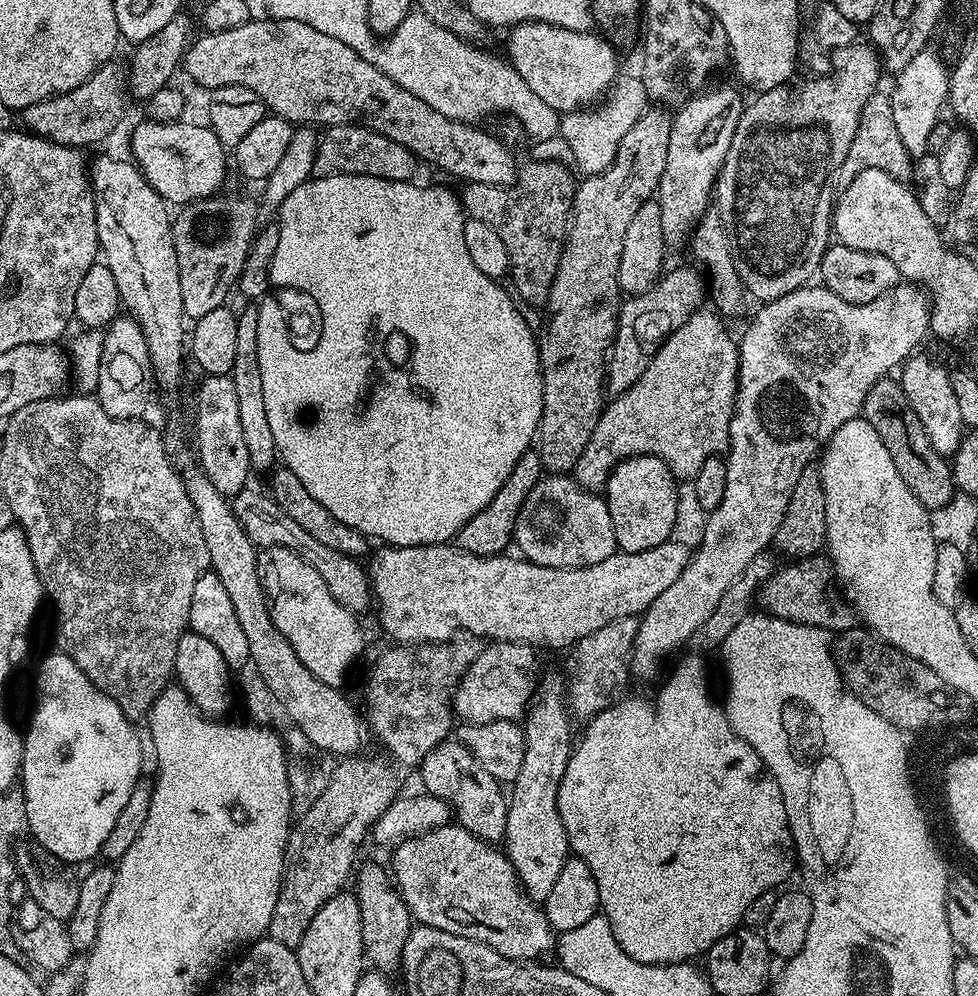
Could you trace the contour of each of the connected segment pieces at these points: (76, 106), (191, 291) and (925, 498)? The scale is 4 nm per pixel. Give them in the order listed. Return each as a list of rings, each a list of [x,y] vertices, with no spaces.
[[[109,62],[103,64],[94,74],[90,74],[90,78],[86,78],[86,82],[82,82],[82,86],[78,86],[74,90],[70,90],[66,94],[58,94],[52,96],[49,100],[39,100],[34,106],[26,106],[22,109],[24,116],[24,124],[29,133],[33,137],[51,140],[53,144],[67,144],[69,148],[87,149],[87,144],[103,145],[110,130],[118,124],[118,120],[124,117],[126,103],[124,96],[128,92],[128,74],[125,65],[117,62]]]
[[[224,195],[208,196],[205,200],[193,200],[191,204],[183,205],[172,222],[174,250],[178,254],[178,278],[182,282],[182,306],[185,317],[192,322],[202,318],[202,314],[210,314],[210,310],[218,310],[229,303],[228,295],[237,287],[242,266],[252,249],[252,241],[256,239],[257,201],[255,204],[248,196]]]
[[[881,377],[867,392],[861,411],[863,419],[870,422],[885,443],[898,474],[906,486],[910,487],[910,492],[918,498],[918,502],[922,502],[922,506],[929,510],[946,506],[956,493],[951,463],[930,446],[930,438],[927,438],[926,430],[922,429],[922,424],[899,381]]]

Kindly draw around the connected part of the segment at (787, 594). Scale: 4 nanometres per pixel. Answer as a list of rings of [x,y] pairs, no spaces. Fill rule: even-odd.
[[[817,554],[807,558],[797,559],[795,562],[788,563],[786,568],[779,567],[771,577],[758,591],[758,604],[764,608],[763,611],[770,616],[777,616],[783,620],[789,620],[795,624],[805,624],[806,626],[820,625],[821,628],[826,629],[837,634],[844,632],[846,629],[855,627],[858,616],[855,607],[845,598],[836,597],[836,575],[835,567],[829,557],[822,554]]]

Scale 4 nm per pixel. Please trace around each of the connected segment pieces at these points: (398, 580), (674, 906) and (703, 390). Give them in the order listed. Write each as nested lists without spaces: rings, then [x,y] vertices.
[[[673,538],[667,540],[662,546],[654,546],[650,550],[642,550],[641,552],[621,552],[617,550],[610,558],[604,559],[602,562],[594,562],[594,566],[586,566],[585,568],[551,568],[550,566],[538,566],[531,564],[528,560],[517,558],[515,555],[501,554],[499,556],[475,556],[469,552],[453,546],[451,543],[446,544],[423,544],[422,546],[406,546],[405,548],[393,548],[391,546],[380,546],[376,553],[371,553],[372,561],[367,561],[366,575],[370,585],[371,595],[376,600],[376,608],[380,611],[380,624],[384,627],[384,632],[389,636],[389,641],[395,642],[400,646],[415,646],[418,644],[431,644],[433,642],[448,642],[453,639],[455,628],[461,628],[461,633],[467,634],[472,638],[483,638],[488,642],[515,642],[515,644],[530,644],[537,650],[543,648],[564,648],[571,649],[582,638],[586,638],[586,634],[594,634],[594,630],[606,626],[606,622],[614,622],[618,618],[626,618],[627,616],[639,617],[654,602],[654,598],[658,598],[658,594],[662,594],[662,590],[668,589],[674,582],[674,578],[678,578],[678,574],[682,574],[682,570],[686,567],[690,559],[690,548],[684,544],[679,544],[679,539]]]
[[[702,665],[678,669],[657,690],[656,705],[652,705],[644,696],[627,696],[587,721],[585,728],[588,729],[584,737],[575,741],[572,757],[568,760],[558,786],[558,814],[562,818],[562,826],[566,826],[571,855],[586,862],[586,866],[590,866],[590,874],[594,874],[594,882],[598,882],[600,912],[610,922],[614,938],[618,938],[618,946],[622,946],[630,958],[643,964],[692,962],[697,959],[695,956],[703,957],[707,954],[714,942],[741,927],[746,910],[750,910],[750,902],[762,894],[779,889],[779,884],[792,871],[797,871],[796,843],[788,825],[786,806],[782,802],[782,790],[778,790],[778,782],[764,767],[764,760],[758,758],[754,749],[728,725],[725,709],[721,705],[719,708],[708,697],[708,680],[704,677]]]
[[[711,307],[697,308],[670,338],[666,338],[650,366],[646,366],[646,374],[642,374],[630,390],[607,401],[598,426],[594,426],[594,434],[590,434],[590,442],[586,442],[586,450],[582,450],[574,469],[574,479],[581,486],[599,493],[614,469],[632,456],[657,456],[668,464],[673,476],[694,478],[706,459],[729,447],[728,435],[739,382],[740,346],[737,337],[732,337],[723,323],[727,324]]]

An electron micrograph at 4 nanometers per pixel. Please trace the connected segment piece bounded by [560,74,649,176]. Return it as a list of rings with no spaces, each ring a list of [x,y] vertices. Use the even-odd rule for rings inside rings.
[[[621,75],[612,86],[601,106],[589,110],[577,110],[565,113],[560,121],[560,136],[566,140],[566,144],[574,158],[573,165],[581,175],[592,176],[608,169],[617,154],[618,146],[626,132],[634,126],[634,122],[648,106],[648,91],[645,84],[637,75]]]

